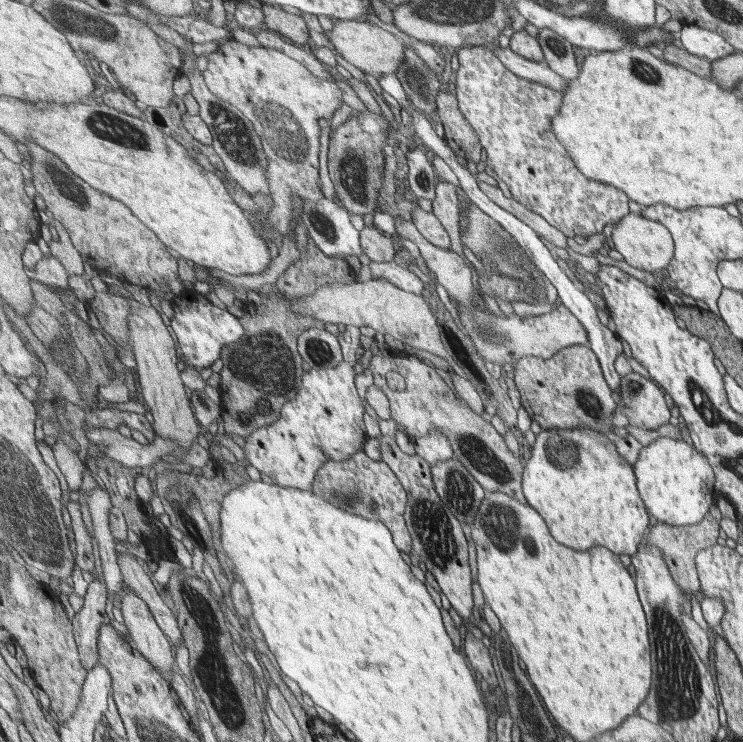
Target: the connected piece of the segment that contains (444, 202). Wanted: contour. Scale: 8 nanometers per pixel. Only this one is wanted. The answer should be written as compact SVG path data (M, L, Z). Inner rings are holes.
M442 181L437 185L437 198L433 201L433 212L442 220L452 236L452 249L464 255L462 246L462 202L460 188L456 184Z

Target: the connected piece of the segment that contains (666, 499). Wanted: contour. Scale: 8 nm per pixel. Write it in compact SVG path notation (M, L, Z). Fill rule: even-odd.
M658 437L645 447L635 469L648 510L662 523L676 526L698 524L706 518L710 506L719 496L715 488L715 471L707 456L682 439Z

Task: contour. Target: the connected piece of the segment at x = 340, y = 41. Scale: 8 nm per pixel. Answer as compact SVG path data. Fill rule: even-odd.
M365 19L337 21L334 29L326 32L326 36L343 58L376 78L384 77L386 73L398 72L400 66L406 62L407 44L396 34Z

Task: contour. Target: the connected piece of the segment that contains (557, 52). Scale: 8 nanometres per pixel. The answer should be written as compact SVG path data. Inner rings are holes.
M543 28L539 34L540 44L546 52L546 61L567 79L580 77L582 68L576 60L573 42L551 28Z

